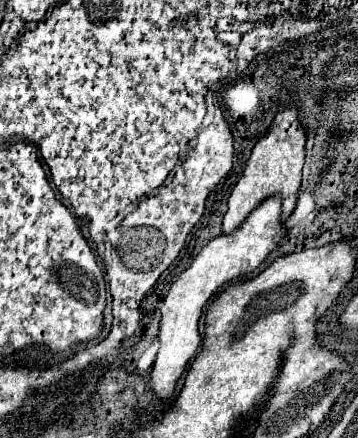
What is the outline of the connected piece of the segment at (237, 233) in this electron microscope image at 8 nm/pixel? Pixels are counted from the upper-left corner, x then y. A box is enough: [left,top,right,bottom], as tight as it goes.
[151,195,285,399]

